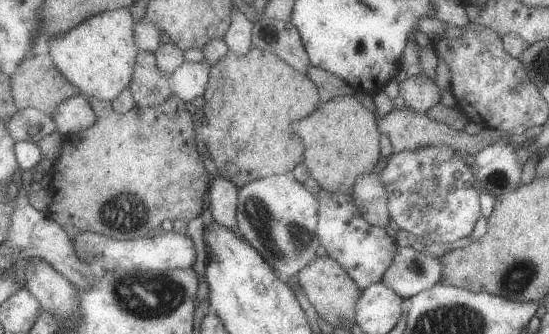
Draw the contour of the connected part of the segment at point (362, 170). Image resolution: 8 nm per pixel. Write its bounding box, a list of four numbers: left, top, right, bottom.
[291,96,379,196]

